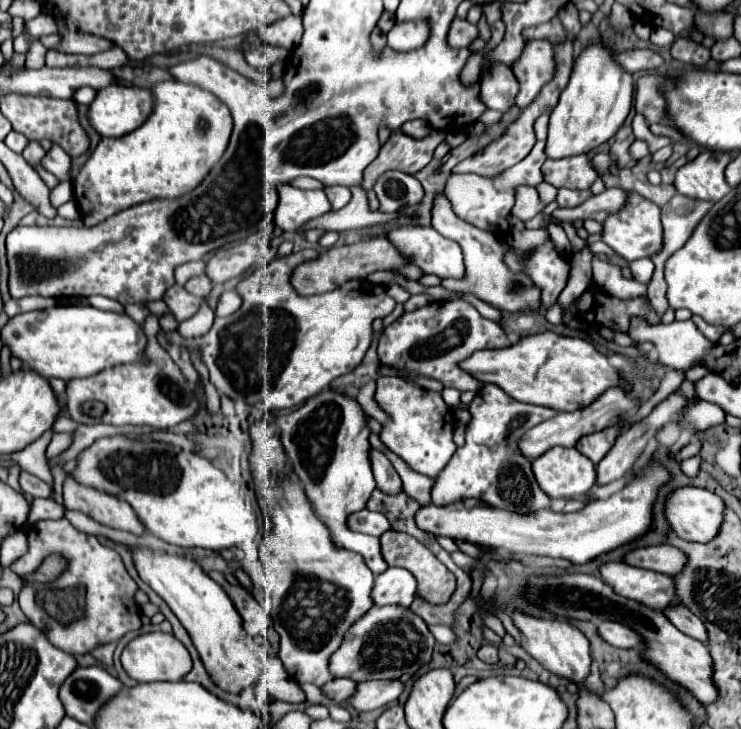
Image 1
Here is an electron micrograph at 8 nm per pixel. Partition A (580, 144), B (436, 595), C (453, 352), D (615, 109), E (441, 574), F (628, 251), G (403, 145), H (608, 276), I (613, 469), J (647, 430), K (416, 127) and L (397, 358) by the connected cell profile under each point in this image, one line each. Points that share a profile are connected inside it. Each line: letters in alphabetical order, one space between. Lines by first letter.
A D
B E
C L
F
G
H
I J
K

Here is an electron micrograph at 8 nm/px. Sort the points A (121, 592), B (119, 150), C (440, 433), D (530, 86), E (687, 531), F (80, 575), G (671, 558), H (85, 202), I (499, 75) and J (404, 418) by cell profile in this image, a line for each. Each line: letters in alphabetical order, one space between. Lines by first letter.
A F
B H
C J
D
E
G
I

